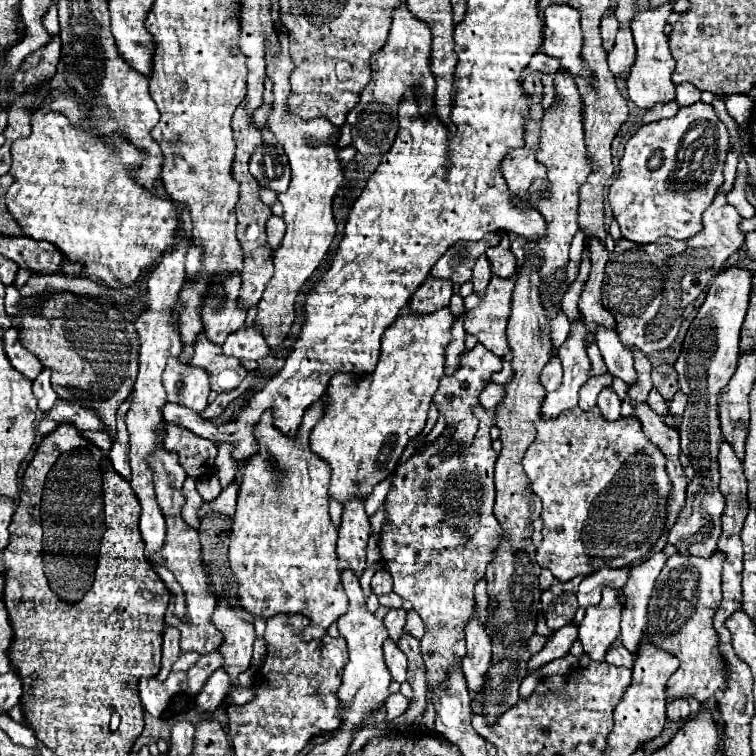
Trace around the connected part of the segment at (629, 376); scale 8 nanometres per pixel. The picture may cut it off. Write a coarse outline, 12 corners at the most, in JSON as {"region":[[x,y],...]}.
{"region":[[596,326],[596,344],[608,372],[636,382],[632,350],[616,328]]}

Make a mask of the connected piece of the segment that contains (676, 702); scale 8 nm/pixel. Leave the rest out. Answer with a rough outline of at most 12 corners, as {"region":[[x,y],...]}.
{"region":[[674,698],[668,704],[670,720],[690,716],[688,698]]}

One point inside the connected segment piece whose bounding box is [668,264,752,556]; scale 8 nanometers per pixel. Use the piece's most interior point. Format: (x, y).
(710, 351)

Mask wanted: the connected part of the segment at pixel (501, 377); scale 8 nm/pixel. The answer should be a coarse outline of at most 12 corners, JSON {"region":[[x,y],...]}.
{"region":[[504,360],[500,372],[492,376],[492,382],[508,384],[514,378],[510,360]]}

